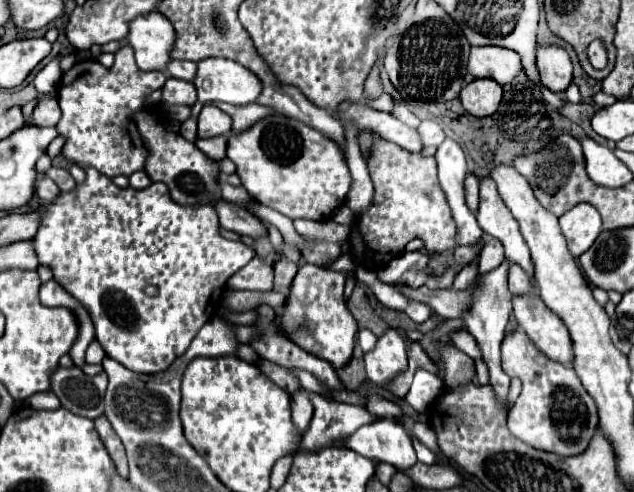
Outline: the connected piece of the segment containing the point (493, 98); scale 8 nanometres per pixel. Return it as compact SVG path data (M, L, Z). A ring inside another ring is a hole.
M474 80L466 84L460 92L460 102L464 110L476 118L492 116L498 110L498 104L502 100L502 86L498 86L494 80Z

